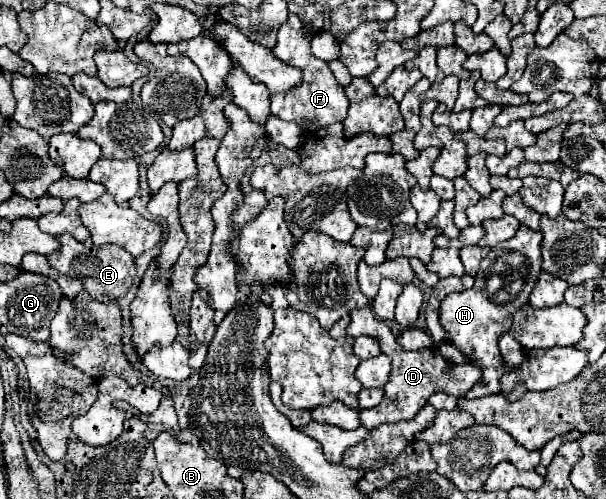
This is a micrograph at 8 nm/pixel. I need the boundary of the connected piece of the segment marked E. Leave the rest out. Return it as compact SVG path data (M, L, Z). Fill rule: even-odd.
M63 233L59 235L59 241L61 241L61 247L53 253L53 255L47 255L47 261L53 269L57 269L59 273L63 275L69 275L69 277L75 277L83 283L85 291L95 299L95 301L101 301L101 303L107 303L107 301L113 301L113 299L119 299L123 297L129 287L133 285L133 273L135 273L135 259L131 253L127 253L125 249L117 247L117 245L103 245L103 247L97 247L93 245L91 241L77 241L75 237L71 237L69 233Z

